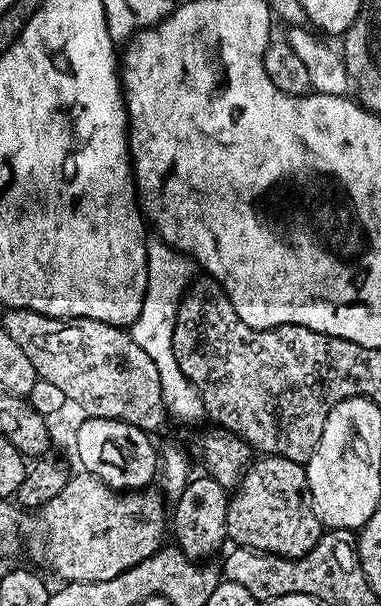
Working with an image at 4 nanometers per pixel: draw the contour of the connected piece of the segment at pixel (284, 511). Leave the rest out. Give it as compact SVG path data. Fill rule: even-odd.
M278 455L254 458L232 492L225 534L230 544L248 547L250 551L260 551L267 555L281 555L284 559L298 559L315 549L323 534L323 524L309 497L309 482L304 466Z

